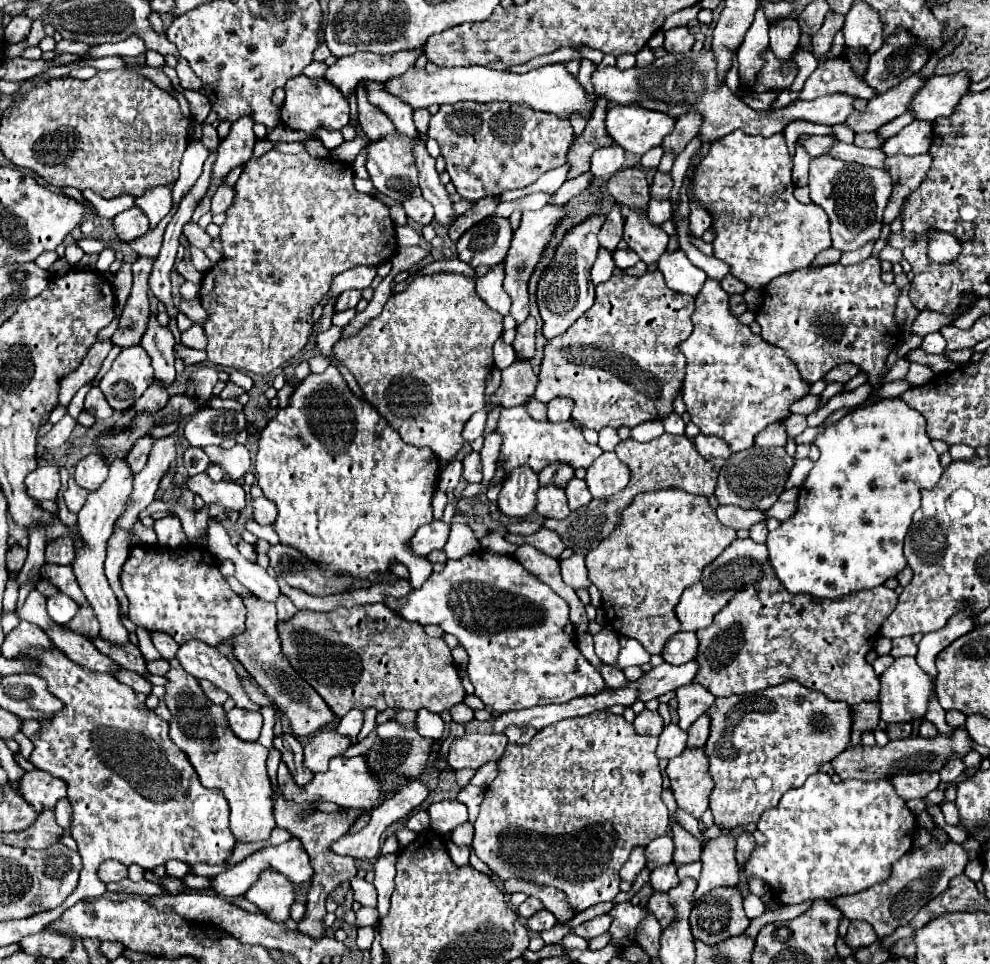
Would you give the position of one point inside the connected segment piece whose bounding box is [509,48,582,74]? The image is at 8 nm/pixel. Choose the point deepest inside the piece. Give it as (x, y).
(562, 55)

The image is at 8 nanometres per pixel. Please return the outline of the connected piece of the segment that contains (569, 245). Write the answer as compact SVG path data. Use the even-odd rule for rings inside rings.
M594 214L594 216L588 216L584 222L576 224L574 228L570 228L566 232L564 240L556 246L554 260L550 262L548 270L538 280L536 302L538 302L540 316L544 320L542 334L546 340L566 332L568 326L574 324L594 304L594 284L590 280L590 270L592 270L594 260L600 250L596 236L598 236L604 220L606 220L604 214Z

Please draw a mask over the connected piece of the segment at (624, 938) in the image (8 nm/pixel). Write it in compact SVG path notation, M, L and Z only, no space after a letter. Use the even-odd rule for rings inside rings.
M630 902L614 906L608 914L614 918L614 922L610 926L612 942L618 944L620 948L628 946L634 940L634 930L636 930L638 922L646 916L646 912L640 906L632 906Z

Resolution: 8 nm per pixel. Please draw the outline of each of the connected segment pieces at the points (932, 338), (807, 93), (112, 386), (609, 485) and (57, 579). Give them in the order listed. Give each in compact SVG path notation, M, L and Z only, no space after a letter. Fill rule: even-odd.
M938 332L928 334L928 336L924 336L920 348L926 350L928 354L942 354L944 352L944 338Z
M836 58L822 62L806 80L800 98L802 100L814 100L816 96L828 94L848 94L854 98L870 100L874 94L868 90L868 84L854 74L852 64L846 58Z
M132 346L118 354L98 388L114 410L124 412L146 392L152 382L154 374L146 350L142 346Z
M604 452L586 472L586 484L592 498L608 498L630 482L630 470L614 452Z
M44 564L42 566L42 578L48 578L56 588L60 588L64 594L68 594L70 598L74 598L82 608L88 608L90 604L86 602L78 582L76 582L76 576L72 574L72 568L70 566L60 566L60 564Z

